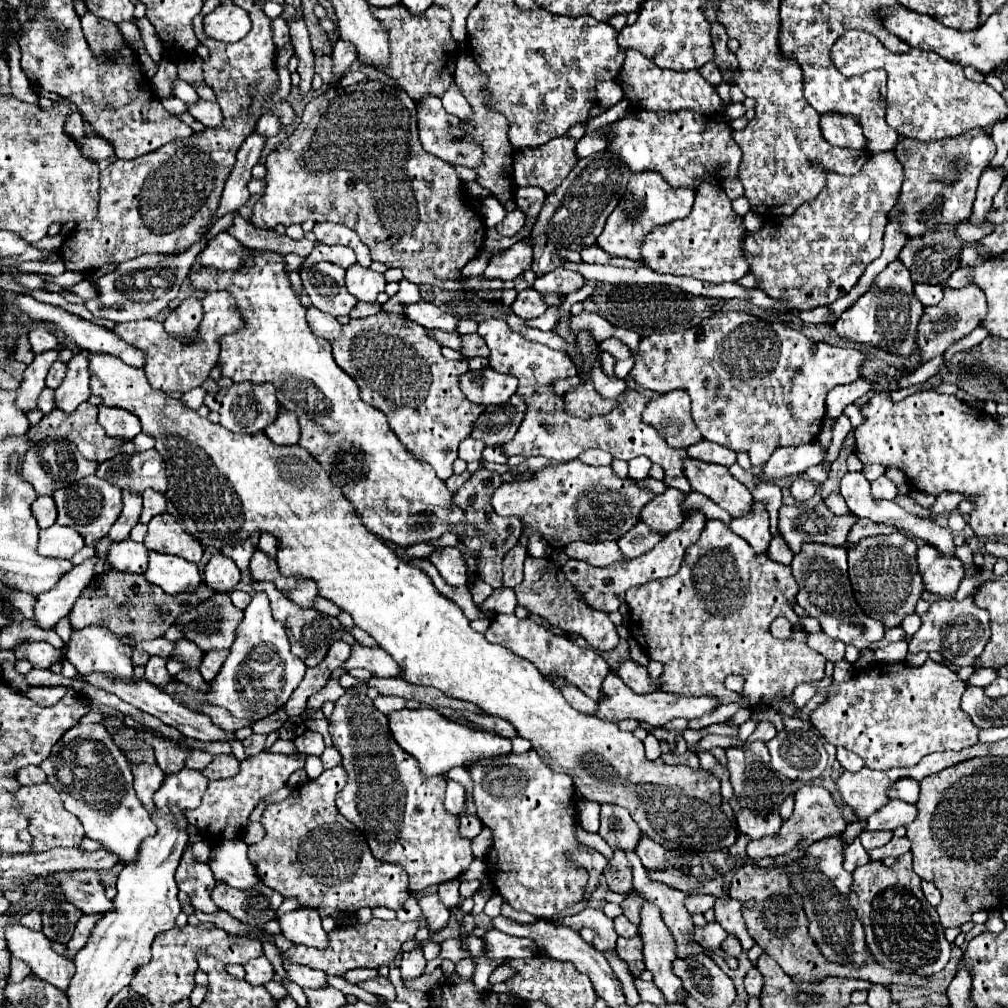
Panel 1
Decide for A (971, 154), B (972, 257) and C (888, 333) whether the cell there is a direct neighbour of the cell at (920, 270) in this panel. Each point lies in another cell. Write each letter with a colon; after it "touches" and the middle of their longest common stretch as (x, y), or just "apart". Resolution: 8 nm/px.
A: touches (931, 228)
B: touches (959, 254)
C: touches (907, 269)

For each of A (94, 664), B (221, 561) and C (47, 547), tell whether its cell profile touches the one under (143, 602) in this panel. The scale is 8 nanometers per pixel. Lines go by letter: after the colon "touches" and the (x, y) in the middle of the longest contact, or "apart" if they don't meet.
A: touches (109, 629)
B: touches (208, 587)
C: apart

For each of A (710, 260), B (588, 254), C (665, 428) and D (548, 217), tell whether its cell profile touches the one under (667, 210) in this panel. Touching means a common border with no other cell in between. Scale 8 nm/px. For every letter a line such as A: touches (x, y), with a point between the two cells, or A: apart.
A: touches (665, 224)
B: touches (618, 256)
C: apart
D: touches (614, 209)

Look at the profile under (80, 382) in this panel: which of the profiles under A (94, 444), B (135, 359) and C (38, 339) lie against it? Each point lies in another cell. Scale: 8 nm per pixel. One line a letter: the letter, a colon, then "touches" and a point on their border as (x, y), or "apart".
A: touches (71, 412)
B: touches (84, 349)
C: apart

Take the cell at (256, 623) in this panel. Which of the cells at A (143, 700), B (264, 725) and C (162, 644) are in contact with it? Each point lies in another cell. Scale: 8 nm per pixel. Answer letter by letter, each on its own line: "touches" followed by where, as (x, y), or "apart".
A: touches (186, 706)
B: touches (268, 715)
C: apart

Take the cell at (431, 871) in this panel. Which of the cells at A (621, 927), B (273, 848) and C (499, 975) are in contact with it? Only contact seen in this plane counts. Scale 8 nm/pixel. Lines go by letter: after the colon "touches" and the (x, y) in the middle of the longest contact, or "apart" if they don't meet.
A: apart
B: touches (365, 834)
C: apart

